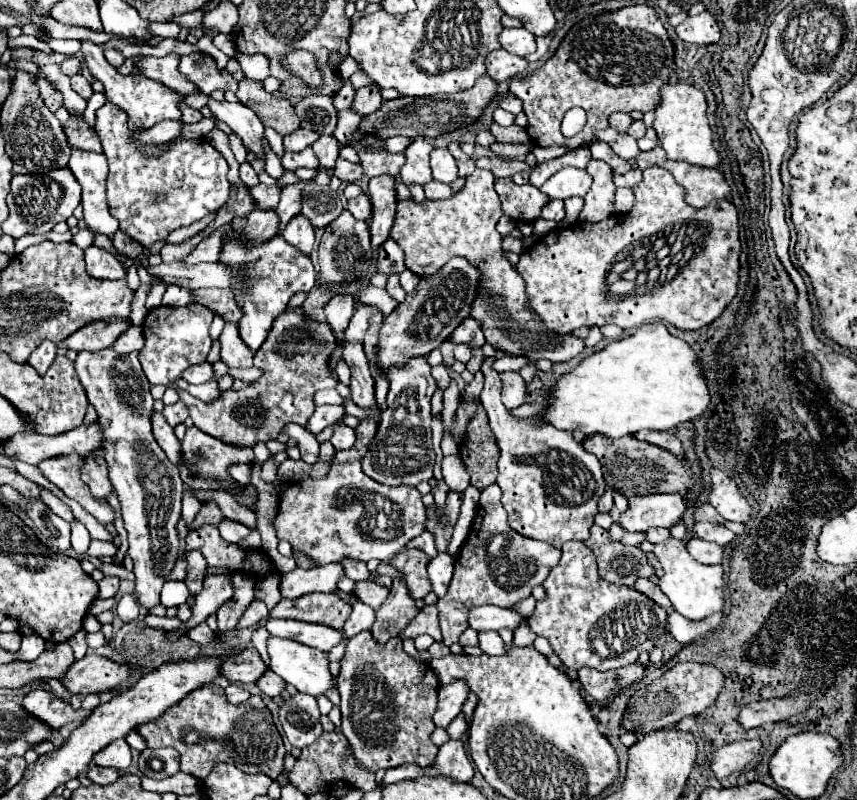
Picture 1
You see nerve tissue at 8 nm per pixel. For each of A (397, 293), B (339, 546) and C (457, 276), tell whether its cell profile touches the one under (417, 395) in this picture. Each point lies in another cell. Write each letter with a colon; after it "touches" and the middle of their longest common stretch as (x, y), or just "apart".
A: apart
B: touches (381, 482)
C: touches (406, 363)

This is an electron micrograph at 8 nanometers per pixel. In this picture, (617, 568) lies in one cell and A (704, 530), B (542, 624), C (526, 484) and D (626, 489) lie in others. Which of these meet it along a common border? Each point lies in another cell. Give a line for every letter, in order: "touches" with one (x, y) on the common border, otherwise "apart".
A: apart
B: touches (599, 574)
C: touches (589, 532)
D: apart

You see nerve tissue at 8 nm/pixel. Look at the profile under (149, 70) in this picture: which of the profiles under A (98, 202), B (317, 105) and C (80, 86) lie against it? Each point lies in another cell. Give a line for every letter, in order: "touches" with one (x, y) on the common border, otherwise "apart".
A: apart
B: apart
C: apart

